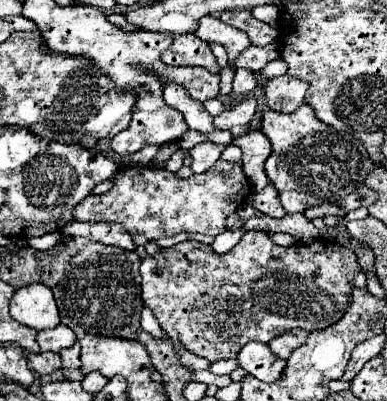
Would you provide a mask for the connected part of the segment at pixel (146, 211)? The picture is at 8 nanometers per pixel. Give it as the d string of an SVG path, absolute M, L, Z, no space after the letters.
M219 160L211 170L203 174L193 174L191 178L179 178L177 174L165 168L149 168L149 166L123 166L115 172L113 188L101 196L87 196L81 204L75 206L73 216L79 222L117 222L131 234L143 234L145 238L173 236L179 232L199 232L217 236L225 230L225 220L231 212L235 212L243 204L243 196L247 192L247 176L243 172L243 164Z

